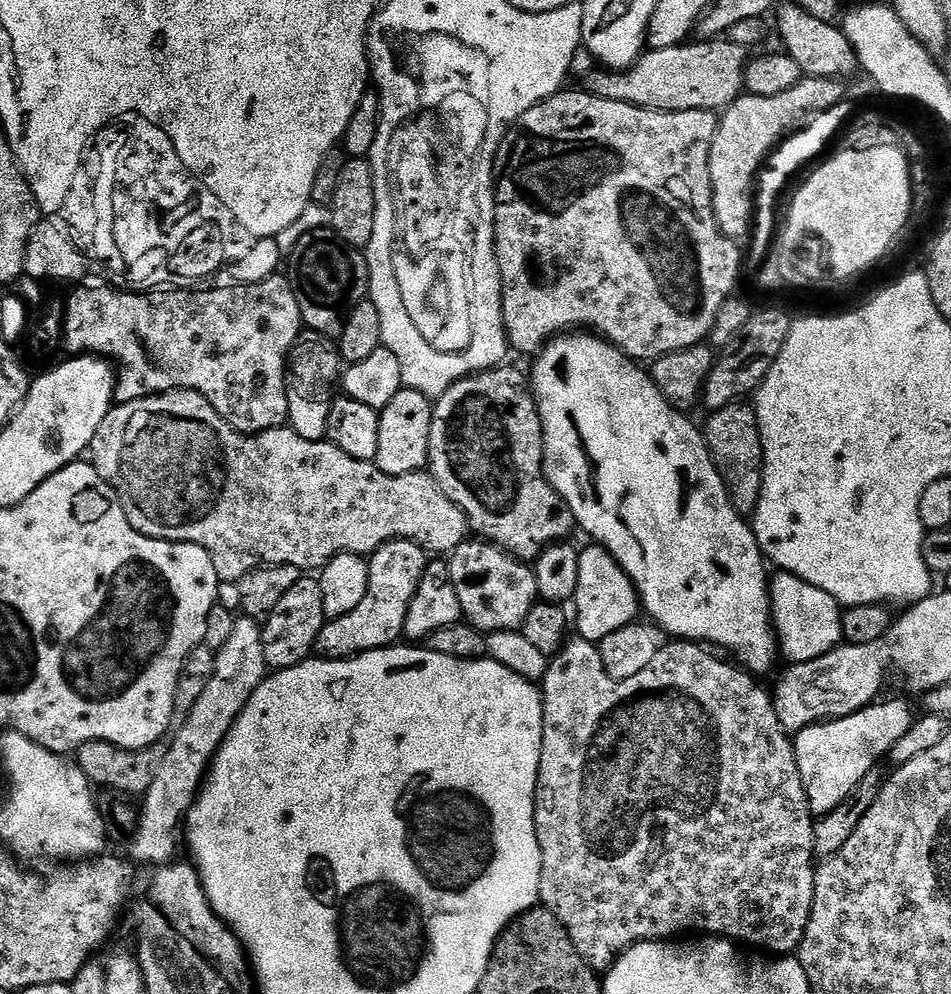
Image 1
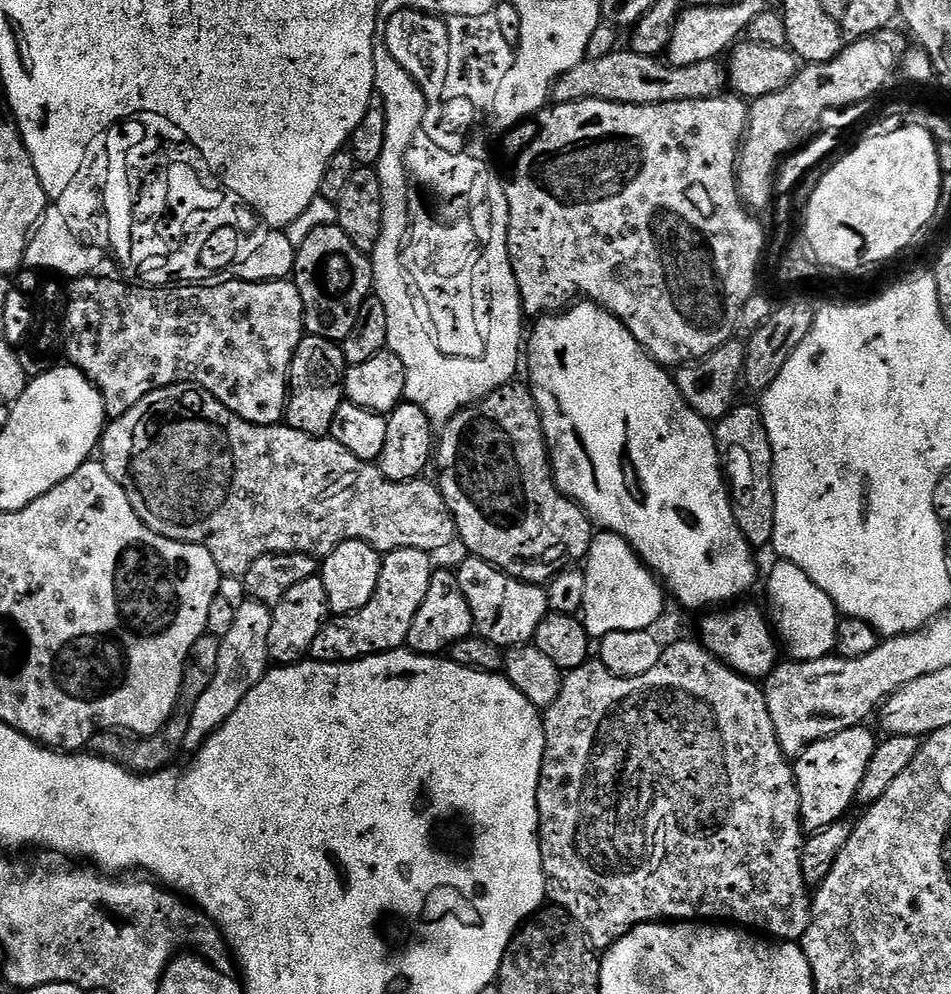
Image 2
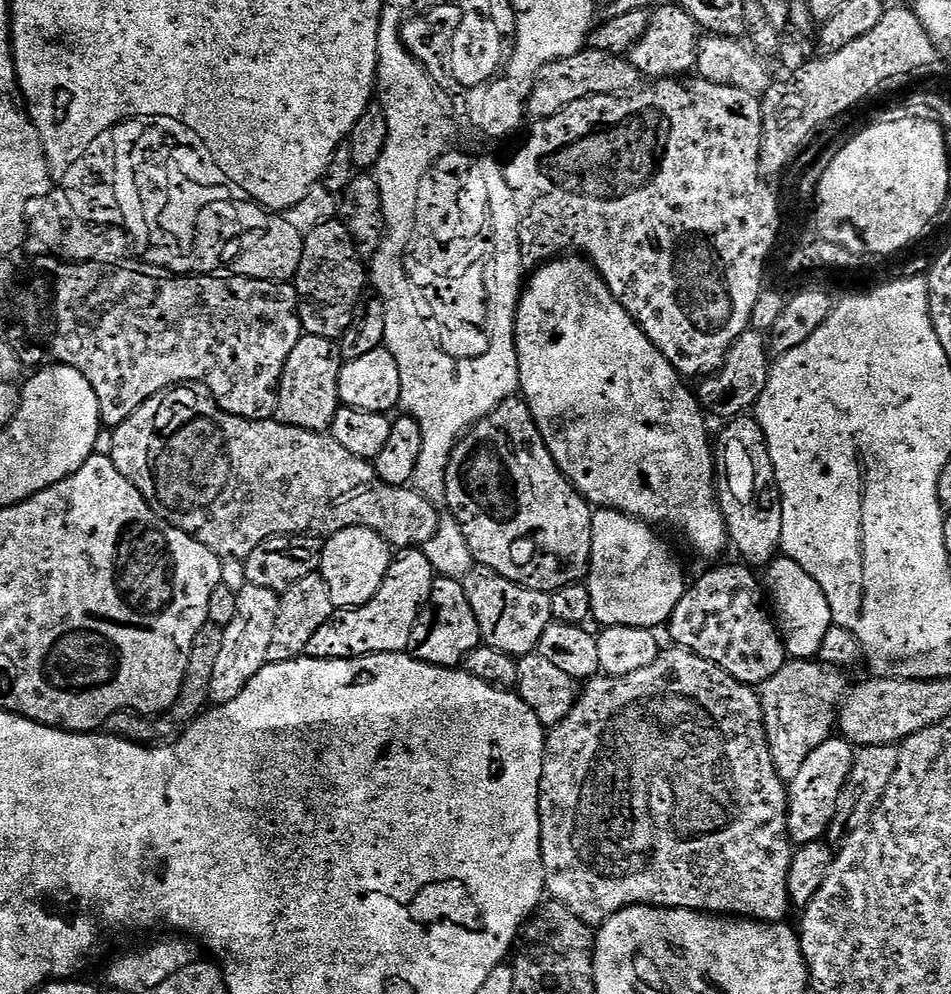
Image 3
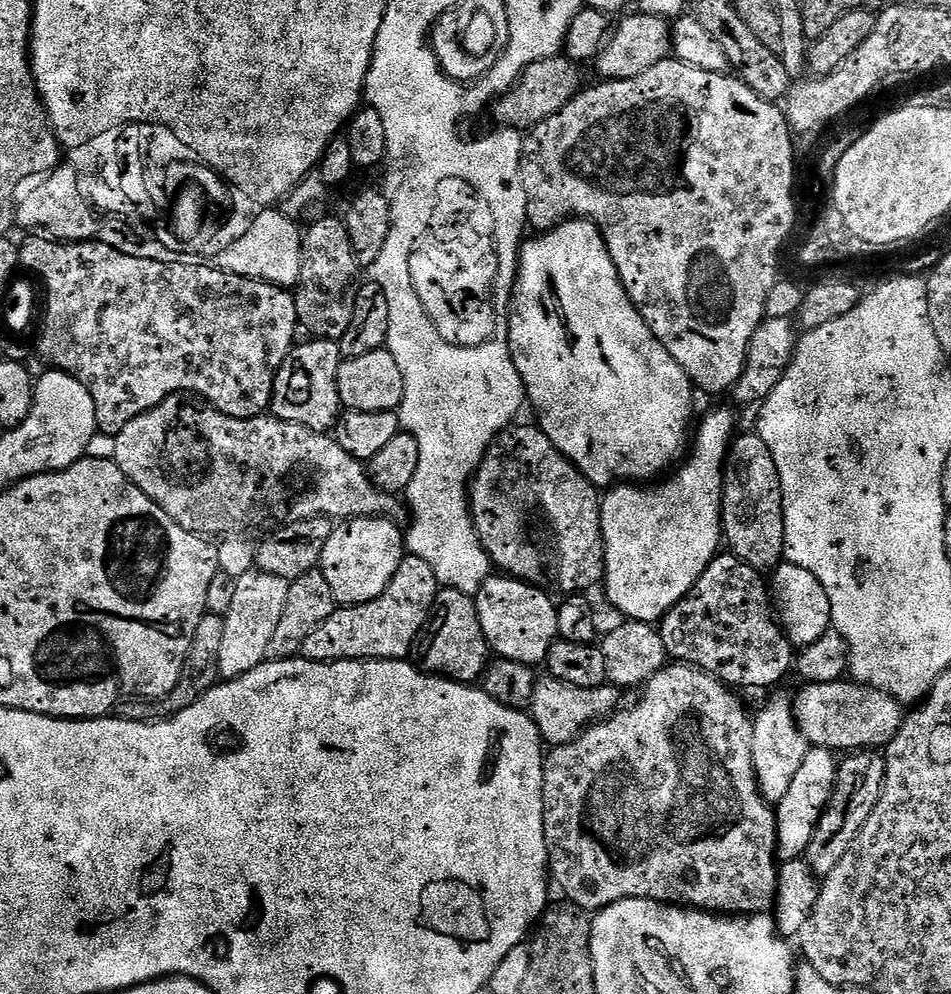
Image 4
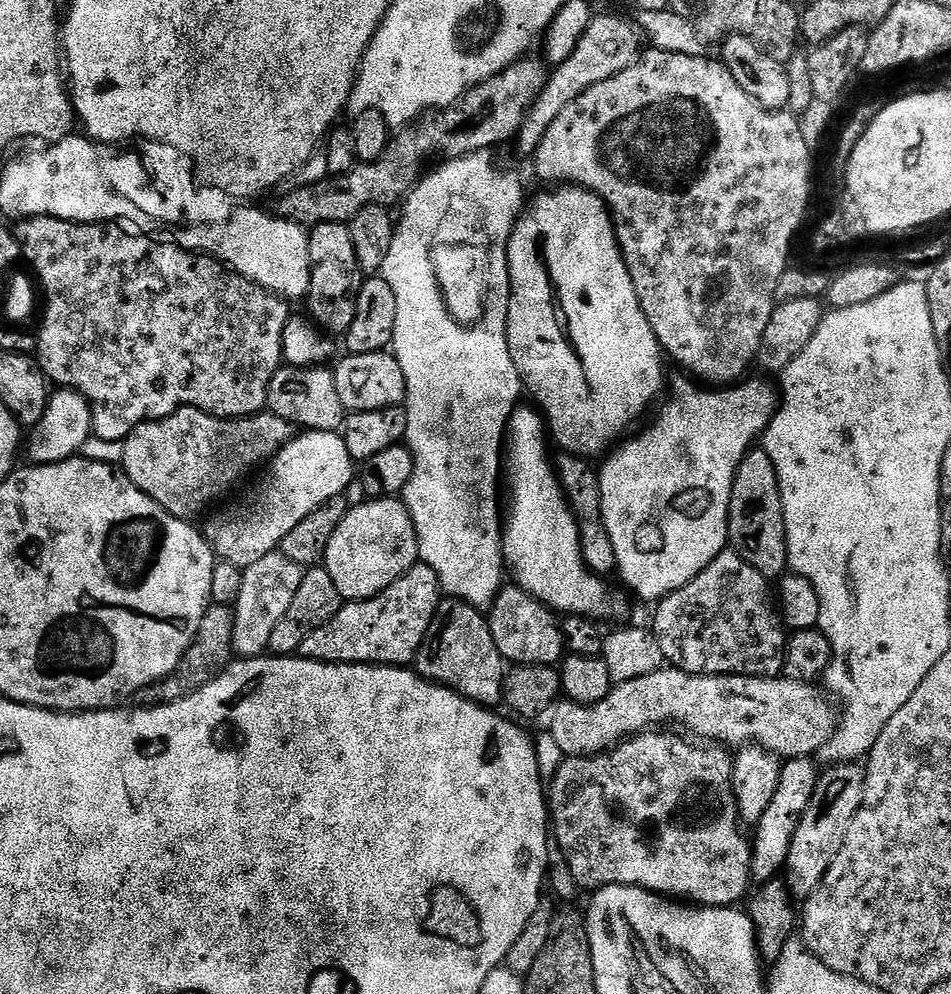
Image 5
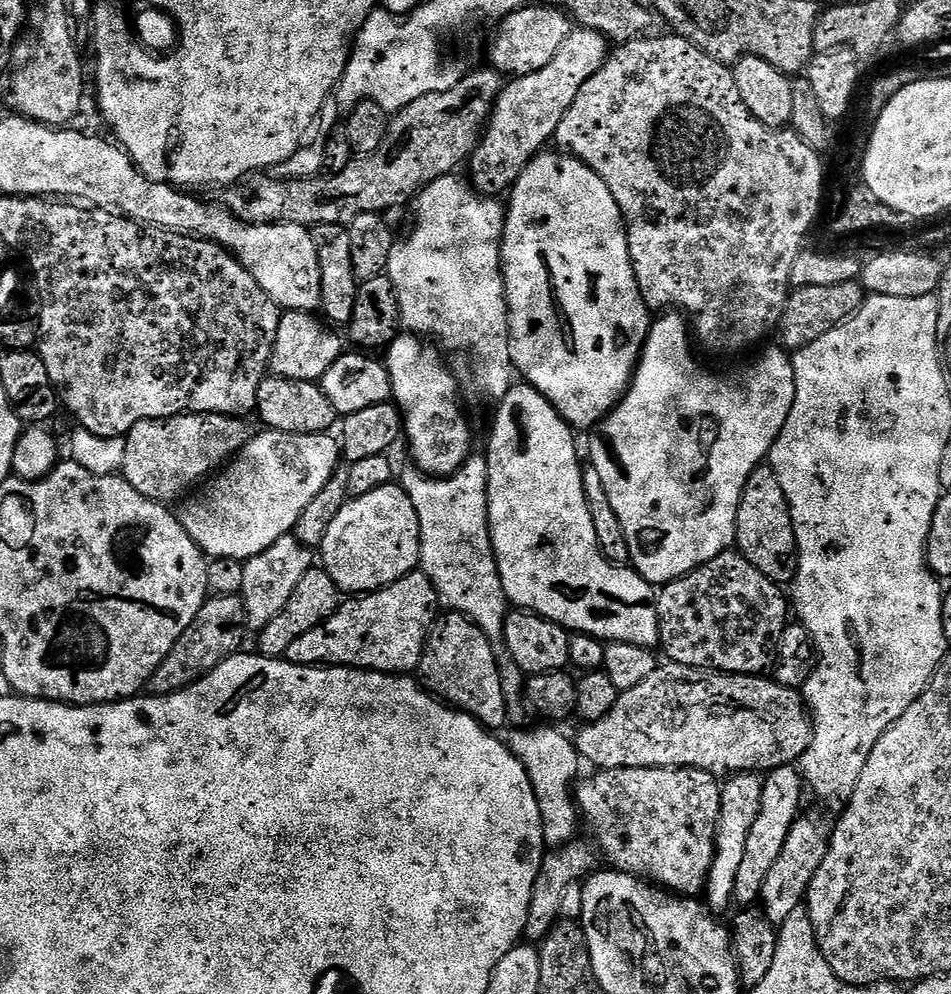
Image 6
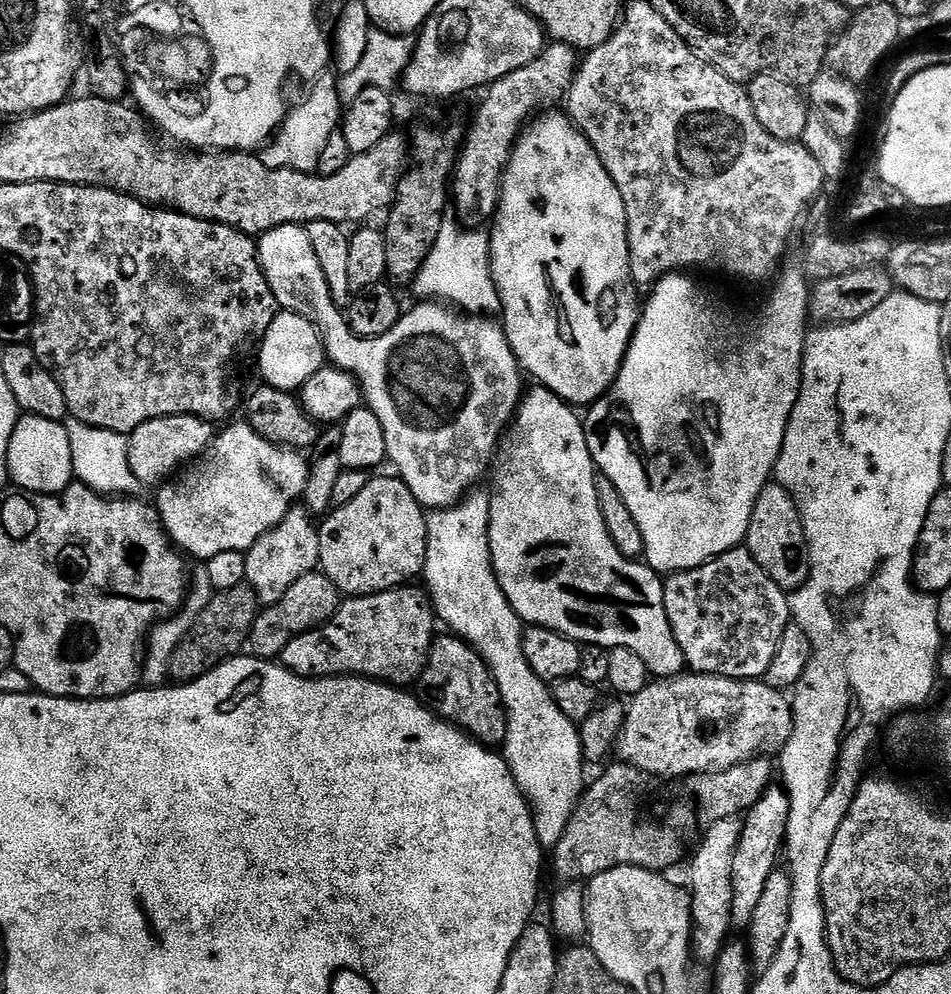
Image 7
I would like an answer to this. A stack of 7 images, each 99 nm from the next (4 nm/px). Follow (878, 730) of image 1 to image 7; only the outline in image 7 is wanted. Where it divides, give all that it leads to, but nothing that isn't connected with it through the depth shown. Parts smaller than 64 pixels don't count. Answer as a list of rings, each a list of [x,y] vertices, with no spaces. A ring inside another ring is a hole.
[[[769,786],[754,802],[754,806],[743,817],[740,829],[740,842],[734,854],[734,902],[732,903],[732,922],[737,929],[747,929],[757,903],[765,891],[766,882],[772,872],[777,871],[784,851],[786,826],[790,822],[790,798],[780,786]]]

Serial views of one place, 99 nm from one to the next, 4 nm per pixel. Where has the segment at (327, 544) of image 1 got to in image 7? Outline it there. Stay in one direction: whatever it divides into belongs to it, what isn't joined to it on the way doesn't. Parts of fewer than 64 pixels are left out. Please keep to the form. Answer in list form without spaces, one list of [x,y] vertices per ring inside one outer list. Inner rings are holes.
[[[163,416],[142,422],[142,426],[128,436],[128,457],[134,478],[138,478],[141,486],[160,486],[171,481],[181,469],[201,459],[211,448],[214,439],[212,428],[209,421],[197,416]]]

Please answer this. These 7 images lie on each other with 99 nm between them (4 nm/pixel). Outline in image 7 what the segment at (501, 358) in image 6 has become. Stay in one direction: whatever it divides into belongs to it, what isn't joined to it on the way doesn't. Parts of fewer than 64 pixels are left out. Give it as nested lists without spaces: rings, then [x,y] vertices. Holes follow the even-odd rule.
[[[445,222],[414,281],[420,298],[443,302],[465,314],[496,314],[501,311],[500,295],[492,277],[492,241],[484,230],[461,228],[459,223]]]

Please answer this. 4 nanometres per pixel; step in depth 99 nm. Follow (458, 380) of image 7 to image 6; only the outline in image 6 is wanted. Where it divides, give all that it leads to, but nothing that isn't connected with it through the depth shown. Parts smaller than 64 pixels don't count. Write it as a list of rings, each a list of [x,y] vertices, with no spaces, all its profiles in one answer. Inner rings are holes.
[[[245,224],[240,237],[229,237],[230,246],[237,247],[240,256],[244,257],[244,264],[248,264],[250,274],[266,294],[281,309],[290,312],[315,313],[320,306],[320,263],[318,262],[318,250],[314,246],[314,238],[311,231],[302,224]],[[401,334],[386,349],[392,400],[400,409],[402,432],[406,440],[408,436],[408,448],[412,451],[411,463],[425,476],[433,478],[453,476],[474,452],[472,428],[460,405],[456,376],[448,369],[439,351],[441,349],[435,343],[416,334]]]

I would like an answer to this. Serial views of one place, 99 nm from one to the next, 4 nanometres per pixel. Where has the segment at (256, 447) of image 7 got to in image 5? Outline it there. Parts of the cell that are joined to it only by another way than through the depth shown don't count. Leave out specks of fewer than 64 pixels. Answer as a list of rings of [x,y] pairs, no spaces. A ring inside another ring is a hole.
[[[304,430],[293,435],[292,440],[272,457],[266,471],[253,504],[228,508],[202,528],[205,540],[217,557],[242,569],[277,551],[282,538],[286,538],[306,514],[314,514],[314,510],[330,498],[345,495],[348,489],[344,488],[354,484],[354,461],[339,431]]]

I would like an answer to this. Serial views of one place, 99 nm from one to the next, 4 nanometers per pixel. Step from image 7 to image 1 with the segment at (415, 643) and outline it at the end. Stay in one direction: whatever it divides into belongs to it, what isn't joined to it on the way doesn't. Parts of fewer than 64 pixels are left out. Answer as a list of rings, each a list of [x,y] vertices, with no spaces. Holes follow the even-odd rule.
[[[397,538],[389,540],[371,553],[368,560],[368,593],[366,598],[350,614],[337,620],[328,620],[316,639],[315,651],[321,657],[333,660],[347,660],[362,652],[372,652],[375,648],[387,648],[404,636],[406,614],[410,602],[424,577],[424,569],[430,563],[425,549],[413,540]]]

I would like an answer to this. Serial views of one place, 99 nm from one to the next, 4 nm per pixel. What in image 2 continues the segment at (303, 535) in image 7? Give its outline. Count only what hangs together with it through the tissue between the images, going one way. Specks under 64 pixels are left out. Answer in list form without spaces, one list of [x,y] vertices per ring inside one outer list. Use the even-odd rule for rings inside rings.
[[[248,598],[235,609],[235,612],[236,621],[229,626],[228,633],[224,636],[224,644],[219,645],[220,653],[214,678],[192,708],[188,733],[184,739],[185,749],[201,748],[204,741],[228,721],[230,714],[238,710],[238,706],[244,701],[249,690],[261,680],[265,672],[269,671],[268,635],[272,621],[269,605]]]

